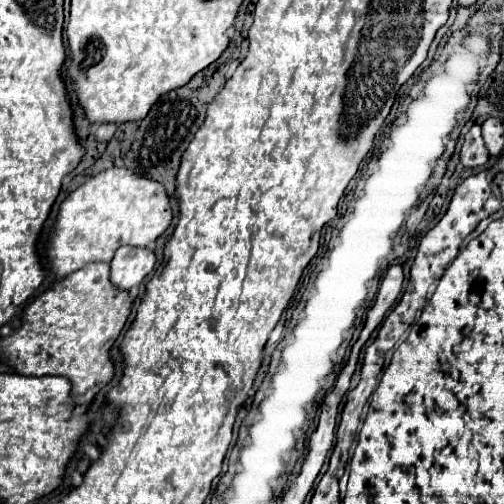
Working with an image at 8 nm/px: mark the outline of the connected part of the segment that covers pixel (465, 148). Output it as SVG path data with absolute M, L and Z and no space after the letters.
M472 125L472 129L466 133L458 161L464 167L480 167L488 161L488 151L486 151L482 135L480 135L480 125Z

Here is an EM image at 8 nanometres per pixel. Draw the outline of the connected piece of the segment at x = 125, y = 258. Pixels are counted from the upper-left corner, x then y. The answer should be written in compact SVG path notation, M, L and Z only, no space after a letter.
M120 247L110 263L110 281L122 291L138 287L144 277L152 271L156 263L154 251L150 247Z

